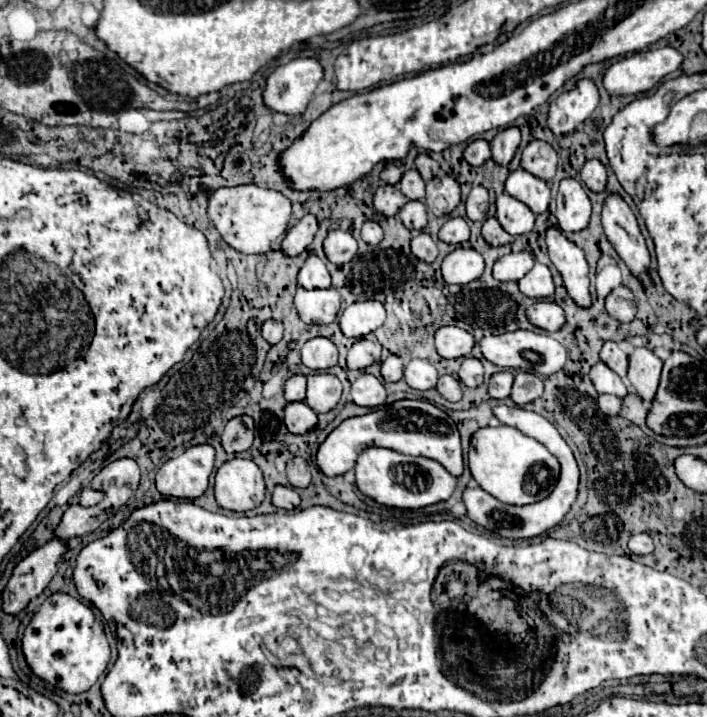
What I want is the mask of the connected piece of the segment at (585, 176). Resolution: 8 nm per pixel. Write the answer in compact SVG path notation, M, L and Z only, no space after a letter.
M588 159L582 167L582 181L594 193L604 191L604 187L606 187L606 167L598 159Z

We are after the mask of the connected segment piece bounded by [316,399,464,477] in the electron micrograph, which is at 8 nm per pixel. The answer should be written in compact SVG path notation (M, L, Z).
M402 399L390 405L382 405L380 409L370 411L362 417L344 419L320 445L316 463L320 471L328 477L344 475L346 471L354 469L356 457L366 447L388 447L406 455L422 455L438 461L446 467L446 471L450 471L456 477L462 475L464 469L464 457L456 423L450 415L446 415L442 409L424 399Z

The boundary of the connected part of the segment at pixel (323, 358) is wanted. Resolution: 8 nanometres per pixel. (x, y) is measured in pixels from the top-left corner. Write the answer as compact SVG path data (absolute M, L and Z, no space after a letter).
M314 337L302 347L302 363L312 371L326 371L338 363L338 349L326 337Z

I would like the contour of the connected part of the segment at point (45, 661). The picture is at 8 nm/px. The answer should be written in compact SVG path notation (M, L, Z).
M54 593L40 605L40 611L24 631L22 653L34 675L66 693L88 691L110 661L110 645L102 623L90 607L66 593Z

